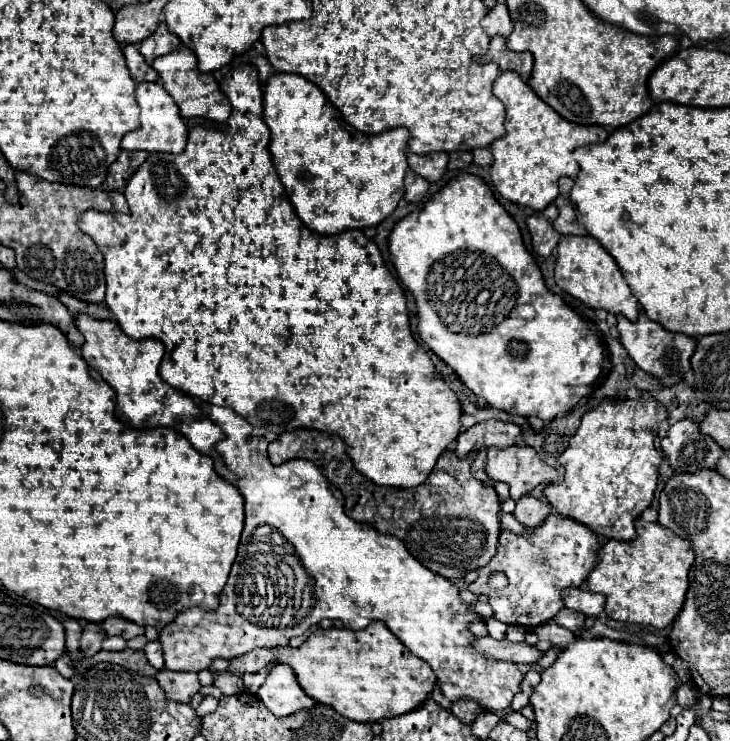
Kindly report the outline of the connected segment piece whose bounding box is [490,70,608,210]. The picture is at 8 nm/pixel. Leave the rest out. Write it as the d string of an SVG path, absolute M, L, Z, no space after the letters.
M512 70L502 72L494 80L492 92L506 106L506 134L490 146L494 154L490 180L502 198L530 206L532 210L544 210L558 196L558 178L574 178L578 174L578 162L572 156L574 148L604 142L608 132L602 126L576 126L566 122Z

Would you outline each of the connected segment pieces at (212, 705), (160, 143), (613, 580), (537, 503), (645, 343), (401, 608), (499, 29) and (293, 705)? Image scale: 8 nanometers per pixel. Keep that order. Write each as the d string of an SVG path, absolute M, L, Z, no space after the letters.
M204 696L200 706L196 708L196 714L198 714L198 718L204 718L204 716L216 712L216 708L218 708L218 700L214 696Z
M140 82L136 86L136 102L140 106L140 128L124 134L122 148L180 154L186 146L186 124L182 122L182 116L174 98L158 82Z
M636 518L634 524L638 534L636 540L606 540L600 550L596 550L598 562L588 574L586 588L606 596L604 610L612 620L662 630L676 618L684 602L684 594L688 590L688 570L694 558L692 544L656 522Z
M526 494L520 500L516 500L514 516L518 522L522 522L526 526L538 526L552 512L554 512L554 508L546 500L538 500L538 498Z
M640 312L636 322L628 322L626 316L618 316L618 332L620 332L620 342L632 356L638 368L644 372L660 378L666 386L674 386L684 378L684 374L690 370L690 358L696 348L696 340L686 336L686 334L674 334L664 330L658 322L650 320L644 312Z
M202 404L202 410L226 434L214 448L222 456L226 468L238 476L236 488L246 502L246 526L232 572L220 594L218 610L206 612L188 608L162 628L160 642L166 670L200 672L208 668L214 658L230 660L252 648L286 646L290 638L306 634L310 626L318 624L322 618L342 620L344 626L352 630L362 630L370 622L382 620L412 654L424 658L432 666L448 700L472 698L486 710L506 710L512 704L514 694L520 690L522 672L512 662L496 662L472 650L470 644L474 636L466 626L480 616L470 610L470 604L460 602L458 588L450 580L416 562L396 536L380 534L374 526L346 516L342 492L324 478L314 462L296 458L272 466L266 452L266 438L254 436L252 424L224 406Z
M496 4L488 14L482 18L482 28L486 30L488 36L504 36L508 38L512 32L512 20L508 16L506 4Z
M276 664L266 682L258 690L258 698L274 716L290 716L302 708L312 708L316 702L300 690L292 668Z

